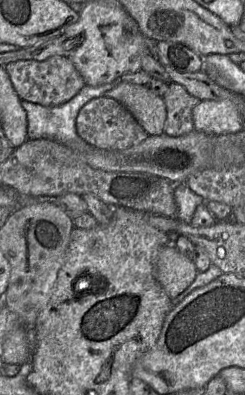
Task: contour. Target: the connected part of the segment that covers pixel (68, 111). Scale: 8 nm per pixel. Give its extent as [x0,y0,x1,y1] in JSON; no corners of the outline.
[21,78,122,153]

